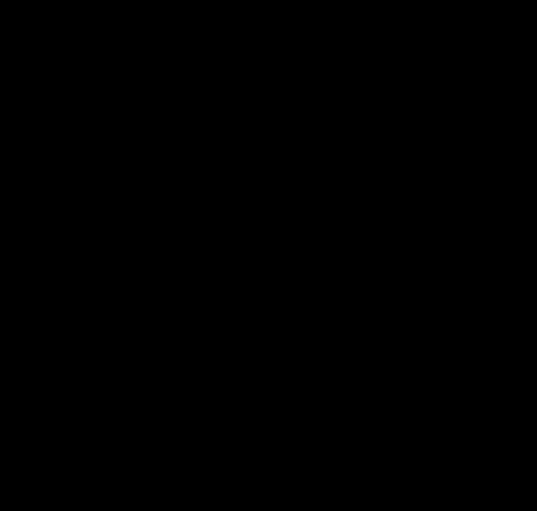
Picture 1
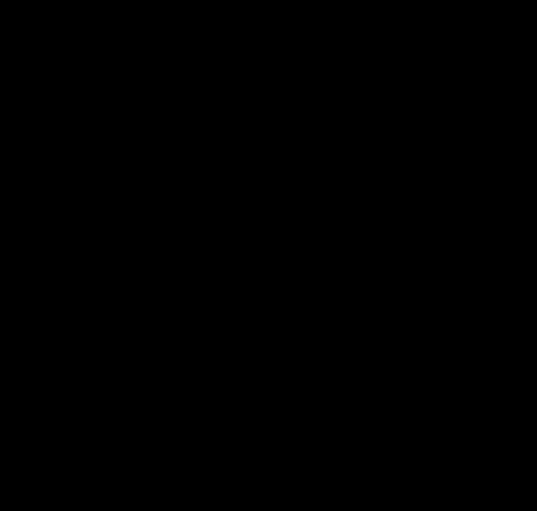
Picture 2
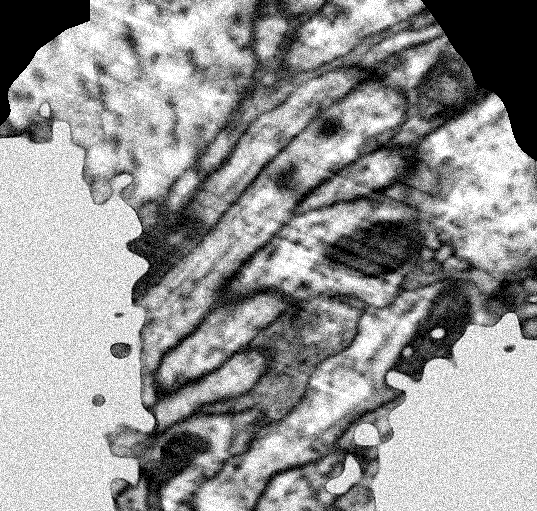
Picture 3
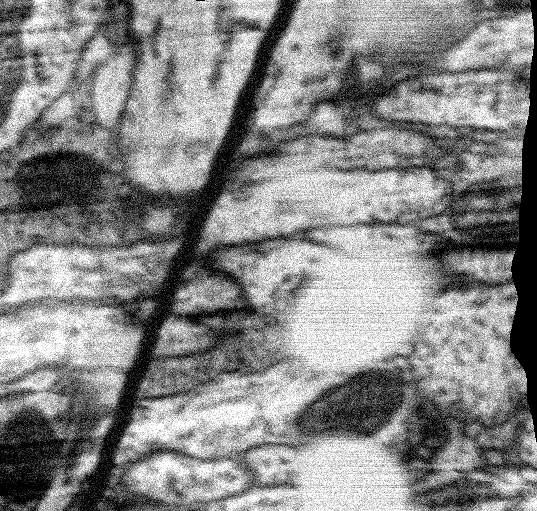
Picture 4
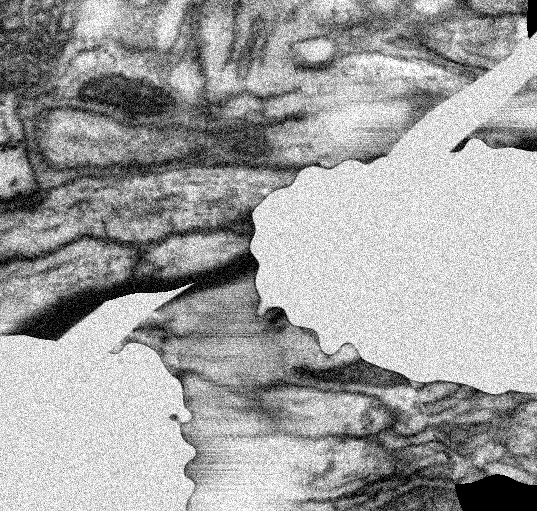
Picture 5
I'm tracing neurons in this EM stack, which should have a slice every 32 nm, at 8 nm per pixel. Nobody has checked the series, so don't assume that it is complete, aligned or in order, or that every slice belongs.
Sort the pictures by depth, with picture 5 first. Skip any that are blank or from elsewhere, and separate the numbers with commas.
5, 3, 4

